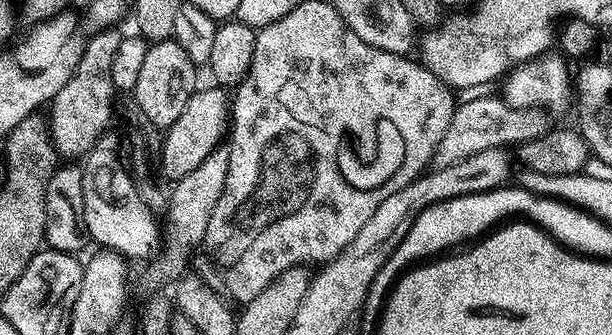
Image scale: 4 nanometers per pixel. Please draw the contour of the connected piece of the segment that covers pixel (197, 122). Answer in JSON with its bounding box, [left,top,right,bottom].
[158,88,229,183]

